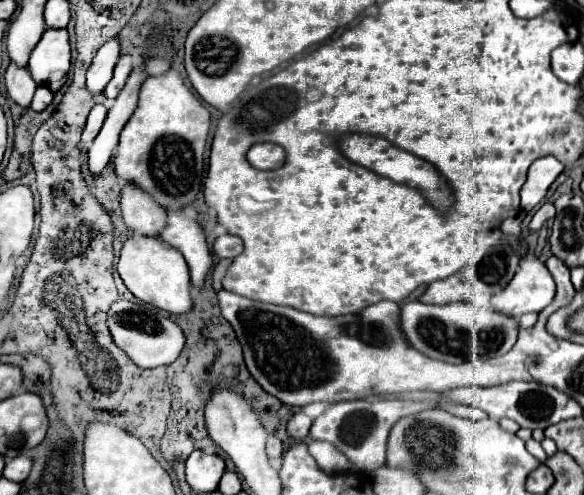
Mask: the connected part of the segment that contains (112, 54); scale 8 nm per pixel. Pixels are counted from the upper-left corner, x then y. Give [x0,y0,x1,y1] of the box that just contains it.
[87,37,121,93]

